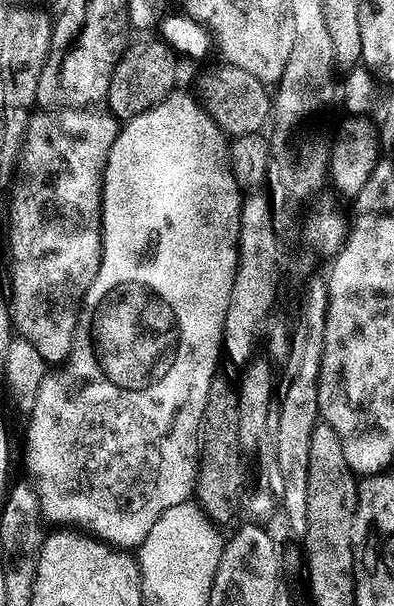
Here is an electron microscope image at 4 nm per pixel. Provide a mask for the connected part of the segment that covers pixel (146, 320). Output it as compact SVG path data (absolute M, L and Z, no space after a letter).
M174 91L170 93L155 107L143 111L143 115L135 115L118 128L115 143L109 148L107 163L105 164L105 175L101 182L101 262L99 263L99 271L87 291L85 302L81 304L81 315L77 318L77 334L73 340L73 350L69 353L69 360L60 371L53 371L45 376L36 397L31 402L33 418L29 421L29 469L33 472L34 478L32 477L32 480L35 482L37 497L41 500L42 514L48 520L50 517L51 520L57 521L53 523L66 523L68 526L78 527L102 541L108 542L109 545L126 551L133 551L140 547L143 539L147 539L147 531L151 531L151 527L155 527L155 519L159 519L159 515L163 515L163 511L167 511L167 507L175 507L194 496L197 487L197 455L199 452L203 407L207 407L207 395L211 391L211 383L218 376L217 360L222 360L223 357L227 303L231 303L231 283L235 283L235 271L237 270L237 244L239 243L239 231L241 230L243 194L237 185L233 168L229 166L230 142L227 140L227 134L217 125L205 105L192 92L190 92L191 94L181 92Z

